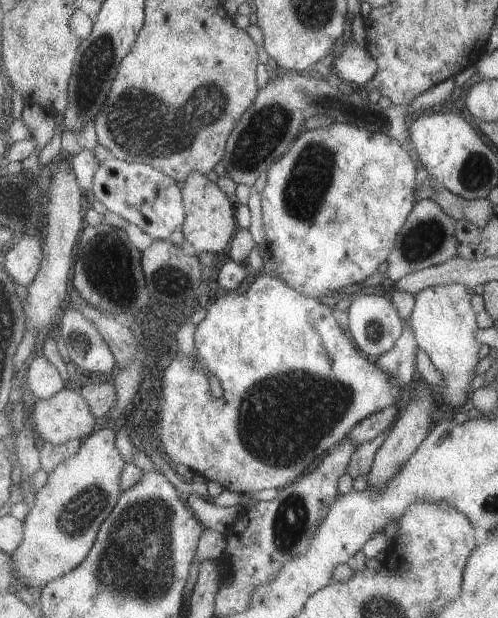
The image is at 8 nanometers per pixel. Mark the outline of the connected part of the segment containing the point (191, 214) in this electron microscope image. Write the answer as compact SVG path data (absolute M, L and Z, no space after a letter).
M198 171L189 174L183 184L184 202L186 207L186 220L182 228L185 241L189 243L197 253L209 252L219 255L226 254L230 243L236 237L239 229L237 221L238 212L233 211L233 205L229 197L221 191L216 182L211 181L207 175Z

